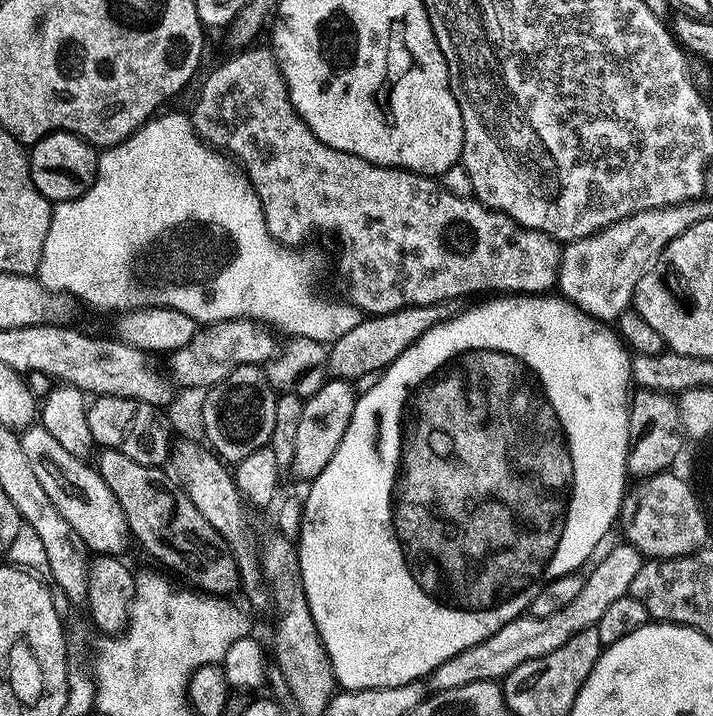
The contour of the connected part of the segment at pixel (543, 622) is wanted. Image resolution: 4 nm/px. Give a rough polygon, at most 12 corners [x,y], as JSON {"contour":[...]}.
{"contour":[[627,542],[570,606],[525,614],[432,671],[436,692],[503,681],[595,628],[646,561]]}

